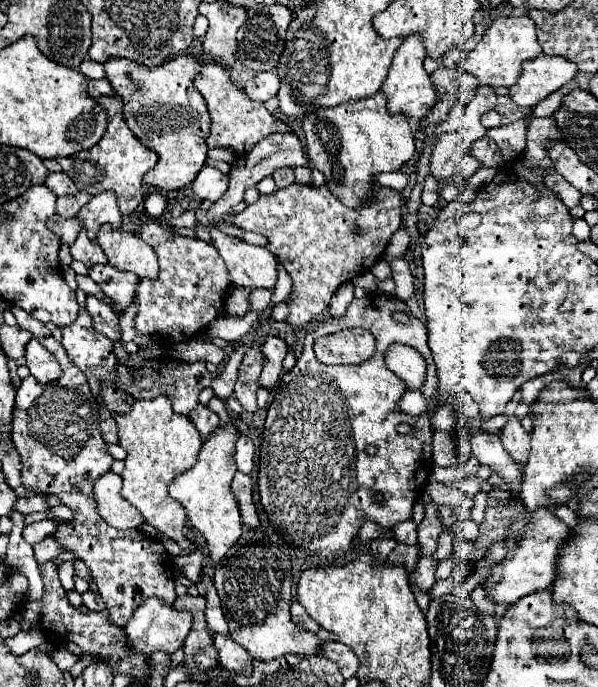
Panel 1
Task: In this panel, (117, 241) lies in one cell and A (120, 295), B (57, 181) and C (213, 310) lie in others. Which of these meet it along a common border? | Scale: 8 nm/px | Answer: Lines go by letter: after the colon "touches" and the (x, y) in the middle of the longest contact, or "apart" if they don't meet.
A: touches (124, 270)
B: apart
C: touches (155, 254)

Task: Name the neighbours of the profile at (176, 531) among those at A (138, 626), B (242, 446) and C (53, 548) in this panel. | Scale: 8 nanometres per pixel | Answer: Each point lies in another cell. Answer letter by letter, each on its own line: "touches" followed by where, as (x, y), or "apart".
A: apart
B: apart
C: apart

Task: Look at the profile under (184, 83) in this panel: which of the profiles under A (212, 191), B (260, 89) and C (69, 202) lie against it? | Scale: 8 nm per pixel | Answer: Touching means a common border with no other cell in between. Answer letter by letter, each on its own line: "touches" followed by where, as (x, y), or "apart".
A: touches (198, 172)
B: apart
C: apart

